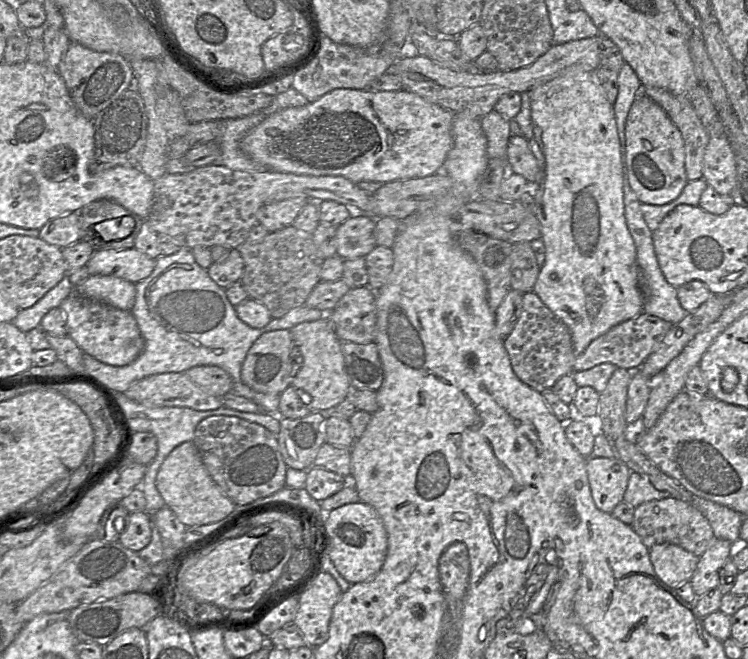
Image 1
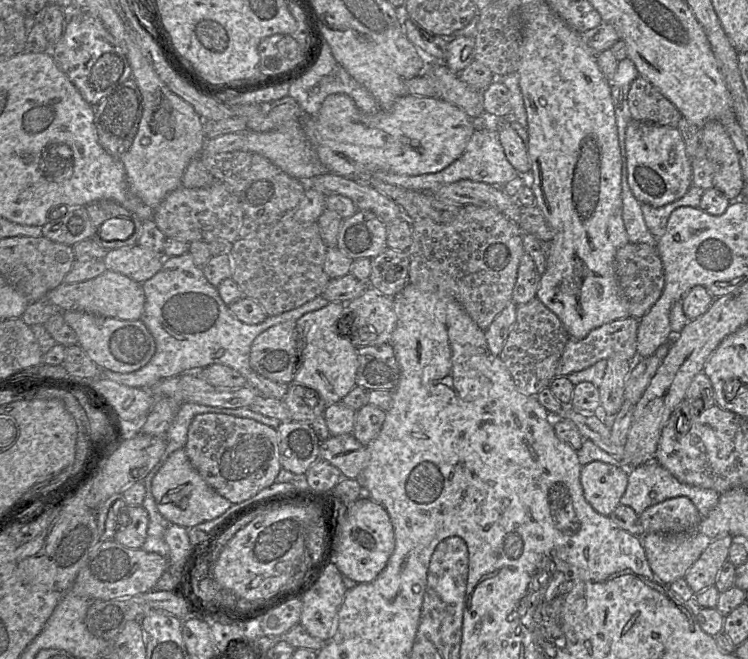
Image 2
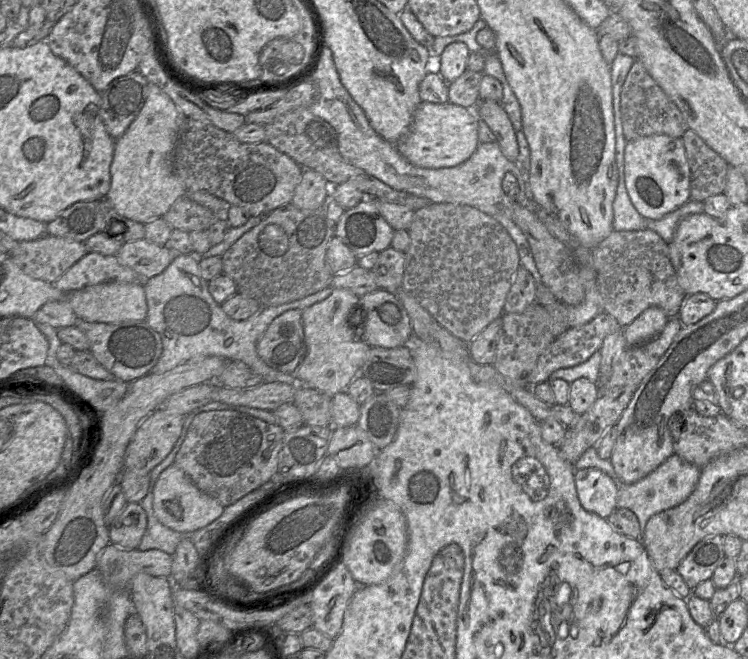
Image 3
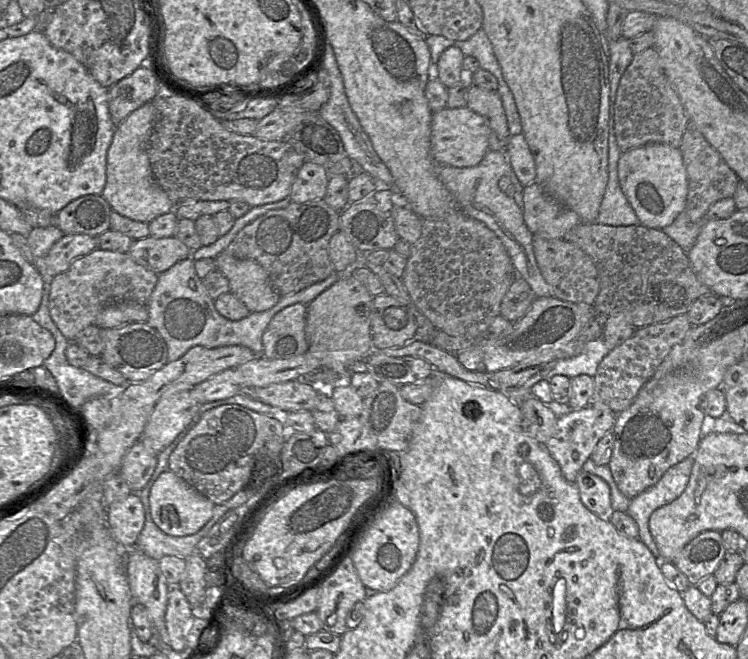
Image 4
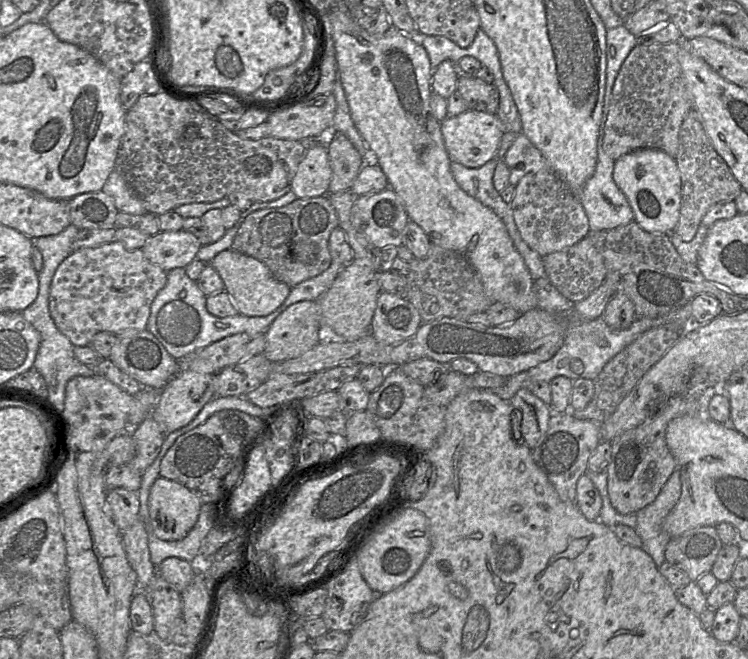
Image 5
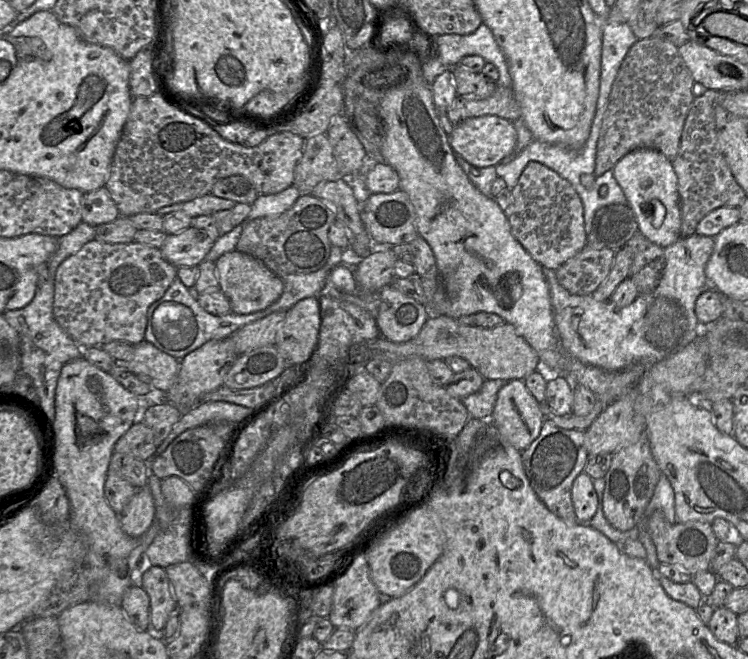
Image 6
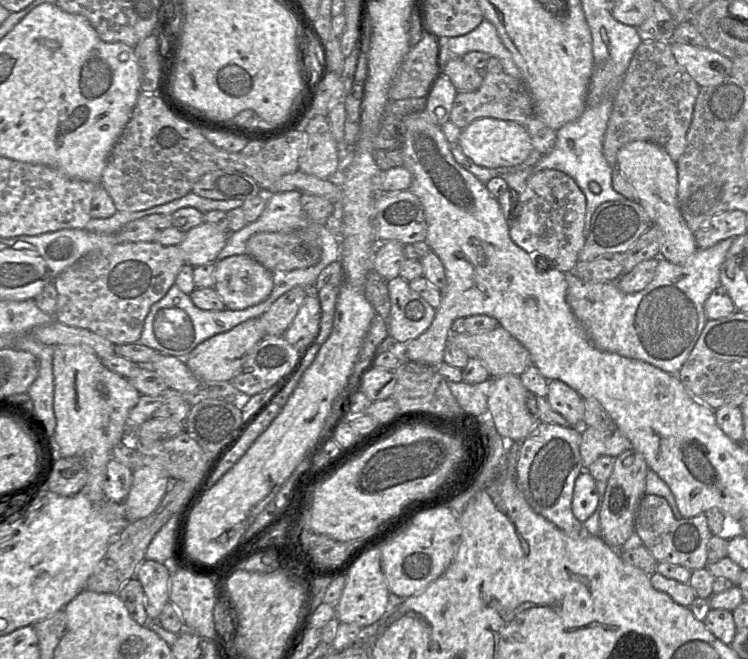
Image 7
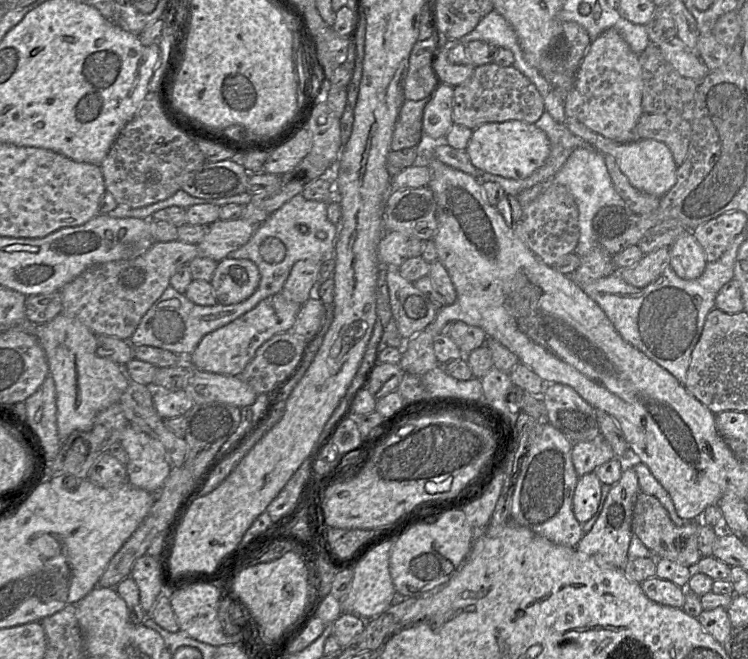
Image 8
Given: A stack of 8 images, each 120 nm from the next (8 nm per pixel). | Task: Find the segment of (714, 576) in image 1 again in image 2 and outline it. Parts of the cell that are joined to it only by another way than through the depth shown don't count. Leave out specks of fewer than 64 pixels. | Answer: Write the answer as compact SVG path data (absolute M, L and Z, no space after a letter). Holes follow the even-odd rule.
M731 535L715 539L688 569L684 579L695 595L715 585L720 569L728 561L729 547L732 542Z

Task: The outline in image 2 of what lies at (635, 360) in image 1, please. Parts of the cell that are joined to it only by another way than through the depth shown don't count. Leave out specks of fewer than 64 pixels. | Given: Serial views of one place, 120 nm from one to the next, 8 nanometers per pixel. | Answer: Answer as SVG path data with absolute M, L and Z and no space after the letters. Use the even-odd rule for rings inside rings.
M627 317L604 324L593 329L583 339L569 338L556 368L556 376L567 376L594 365L599 360L612 357L615 354L624 354L629 360L639 358L637 353L637 332L639 319Z

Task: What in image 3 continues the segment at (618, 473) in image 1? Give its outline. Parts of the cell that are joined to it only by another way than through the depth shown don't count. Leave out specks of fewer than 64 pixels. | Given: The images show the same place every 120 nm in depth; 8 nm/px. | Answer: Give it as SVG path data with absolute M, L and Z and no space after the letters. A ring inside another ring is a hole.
M597 468L575 470L574 478L581 506L586 511L607 519L617 507L617 483Z

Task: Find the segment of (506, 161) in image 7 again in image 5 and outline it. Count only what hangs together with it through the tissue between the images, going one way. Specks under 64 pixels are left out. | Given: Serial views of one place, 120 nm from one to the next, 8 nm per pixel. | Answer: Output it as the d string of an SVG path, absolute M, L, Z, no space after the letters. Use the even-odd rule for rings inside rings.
M468 109L459 115L447 116L441 122L441 132L451 162L478 168L496 157L504 127L496 114Z

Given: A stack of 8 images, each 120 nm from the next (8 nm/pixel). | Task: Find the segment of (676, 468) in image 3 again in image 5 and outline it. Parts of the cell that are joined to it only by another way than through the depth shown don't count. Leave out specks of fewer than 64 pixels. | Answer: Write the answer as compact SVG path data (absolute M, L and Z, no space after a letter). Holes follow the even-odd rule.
M675 469L656 499L636 512L634 530L642 540L642 550L651 556L657 568L665 562L665 548L671 538L662 529L662 522L676 506L680 496L680 472Z

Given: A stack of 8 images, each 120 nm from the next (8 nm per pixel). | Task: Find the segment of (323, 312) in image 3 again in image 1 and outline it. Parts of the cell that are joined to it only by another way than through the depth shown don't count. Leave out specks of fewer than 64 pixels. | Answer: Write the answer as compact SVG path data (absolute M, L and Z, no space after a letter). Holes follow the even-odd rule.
M327 317L315 320L315 321L301 322L301 323L295 325L294 327L292 327L290 329L290 332L291 332L291 339L292 339L292 350L291 350L291 353L290 353L290 355L291 355L291 364L293 364L295 356L297 356L297 357L302 356L302 359L303 359L303 364L295 375L293 375L293 367L292 367L291 386L295 387L296 389L298 389L302 393L302 401L305 405L308 406L308 408L311 410L311 412L325 412L325 413L328 413L335 406L340 404L348 396L348 394L351 391L351 385L350 385L350 381L349 381L347 372L345 370L345 362L344 362L344 357L343 357L342 350L341 350L342 341L340 341L340 339L336 336L333 328L332 328L332 325L331 325L331 323L330 323L330 321L328 320Z

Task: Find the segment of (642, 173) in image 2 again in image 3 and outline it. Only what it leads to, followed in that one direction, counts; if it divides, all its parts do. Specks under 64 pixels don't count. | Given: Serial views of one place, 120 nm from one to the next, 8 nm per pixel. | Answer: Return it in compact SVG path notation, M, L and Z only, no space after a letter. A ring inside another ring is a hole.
M656 134L628 141L624 175L629 197L646 219L661 219L690 199L690 167L682 138Z

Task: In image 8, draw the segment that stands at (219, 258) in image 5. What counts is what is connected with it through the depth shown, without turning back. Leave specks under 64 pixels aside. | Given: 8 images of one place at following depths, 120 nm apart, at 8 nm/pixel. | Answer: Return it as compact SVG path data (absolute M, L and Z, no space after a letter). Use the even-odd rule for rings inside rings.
M224 258L209 281L216 300L222 305L240 303L257 289L260 273L257 265L249 259Z

